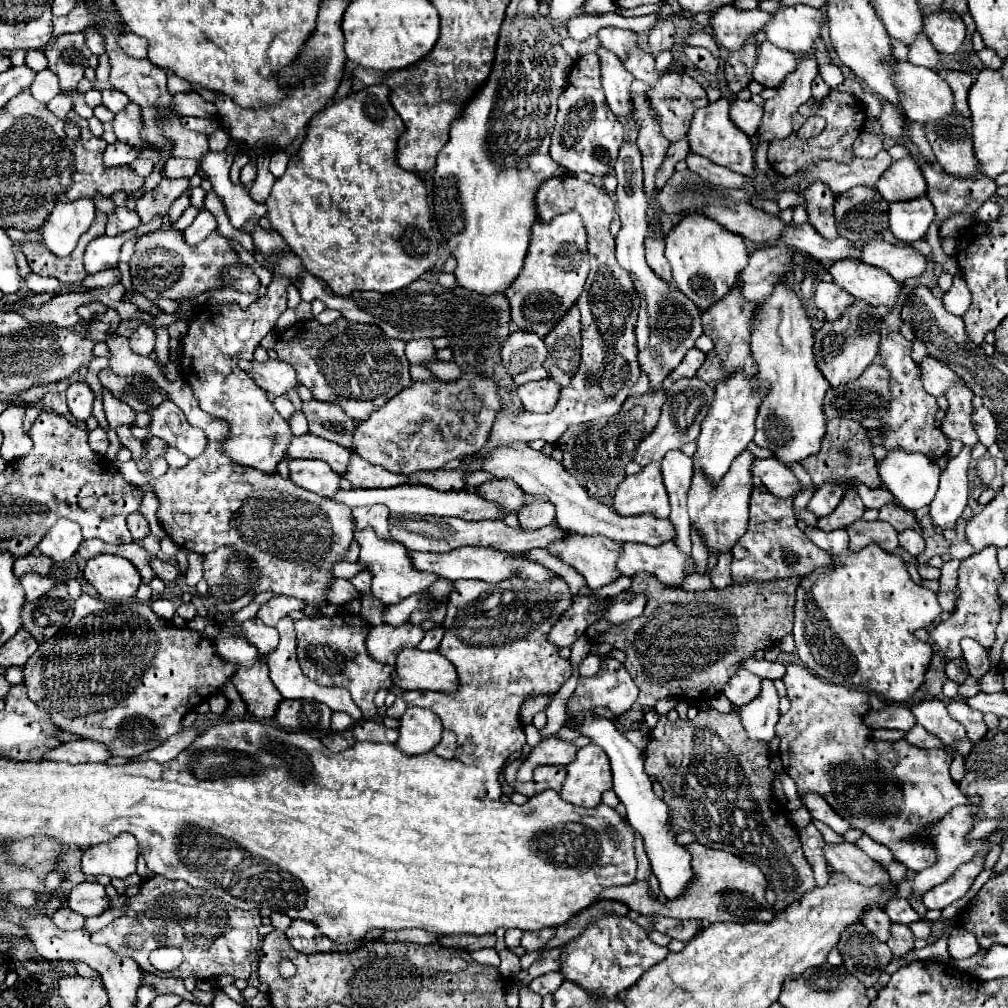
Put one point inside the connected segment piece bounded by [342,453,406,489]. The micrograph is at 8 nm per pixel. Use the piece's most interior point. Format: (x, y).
(362, 474)

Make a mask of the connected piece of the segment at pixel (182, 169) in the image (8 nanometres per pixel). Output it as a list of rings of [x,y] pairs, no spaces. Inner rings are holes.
[[[168,159],[164,165],[164,175],[170,179],[192,177],[198,169],[198,161],[194,159]]]

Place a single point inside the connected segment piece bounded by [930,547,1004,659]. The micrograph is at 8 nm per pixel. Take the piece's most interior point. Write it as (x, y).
(977, 614)

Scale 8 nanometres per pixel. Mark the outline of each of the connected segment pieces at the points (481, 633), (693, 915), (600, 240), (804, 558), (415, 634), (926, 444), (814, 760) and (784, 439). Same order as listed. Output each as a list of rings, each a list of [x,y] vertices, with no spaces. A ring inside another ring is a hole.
[[[510,577],[502,583],[482,583],[482,581],[458,581],[454,583],[454,589],[448,597],[448,613],[442,623],[444,629],[444,639],[440,647],[436,649],[440,655],[444,655],[458,673],[458,691],[452,695],[446,693],[436,693],[436,691],[426,691],[426,693],[406,693],[398,695],[394,705],[386,711],[388,717],[400,717],[404,709],[410,705],[420,705],[424,697],[424,707],[434,711],[444,729],[450,729],[458,737],[458,749],[456,757],[466,763],[466,765],[478,765],[488,771],[486,780],[486,793],[490,799],[500,799],[502,789],[498,776],[502,765],[506,763],[512,753],[520,751],[526,745],[526,735],[520,725],[520,707],[530,695],[544,695],[544,693],[556,693],[564,681],[572,675],[572,667],[566,659],[558,657],[558,649],[546,641],[546,635],[550,627],[570,609],[572,603],[572,593],[570,587],[554,577],[546,583],[534,583],[528,579],[520,577]],[[502,605],[522,605],[522,607],[532,607],[532,611],[492,611],[492,607]]]
[[[700,843],[688,845],[688,851],[692,853],[692,865],[694,865],[694,881],[690,883],[688,891],[684,891],[682,899],[668,901],[668,905],[658,903],[656,899],[650,897],[650,889],[646,881],[634,881],[626,887],[612,887],[602,891],[600,899],[614,899],[626,903],[632,911],[638,911],[642,915],[652,915],[660,913],[664,917],[676,917],[676,919],[698,919],[698,921],[708,921],[708,923],[722,923],[722,921],[732,921],[732,923],[750,923],[750,921],[772,921],[774,919],[774,909],[766,903],[766,887],[768,879],[760,871],[758,865],[738,857],[730,855],[728,851],[716,851],[710,847],[704,847]]]
[[[560,175],[540,185],[536,195],[536,205],[538,205],[538,217],[544,221],[550,221],[556,215],[576,209],[582,215],[586,227],[590,271],[584,291],[576,301],[576,307],[580,309],[582,315],[582,361],[578,373],[572,379],[572,385],[560,391],[560,401],[550,413],[540,417],[528,417],[526,411],[520,411],[516,415],[500,413],[498,419],[494,421],[486,447],[482,447],[482,451],[474,455],[474,461],[468,465],[468,471],[480,471],[486,455],[492,449],[500,447],[502,443],[514,443],[514,441],[528,443],[534,439],[556,443],[560,435],[572,425],[618,415],[622,411],[624,399],[630,393],[630,387],[640,377],[638,347],[634,335],[634,323],[636,323],[640,299],[638,293],[634,291],[634,283],[630,281],[630,275],[622,271],[622,267],[616,263],[614,237],[610,235],[610,223],[614,219],[616,203],[606,191],[598,189],[592,181],[580,181],[570,175]]]
[[[756,487],[750,497],[750,521],[748,531],[732,547],[732,581],[752,583],[752,581],[774,581],[784,577],[804,577],[818,567],[830,567],[834,555],[818,549],[808,537],[796,527],[792,499],[776,499],[764,487]]]
[[[412,623],[402,625],[378,625],[370,629],[366,639],[368,653],[378,659],[380,663],[394,665],[398,651],[406,647],[416,647],[424,637],[424,629]]]
[[[892,331],[886,337],[882,337],[878,355],[882,359],[882,365],[888,371],[892,371],[890,385],[892,385],[892,397],[894,397],[890,403],[890,411],[882,417],[884,447],[888,451],[902,449],[902,451],[910,451],[910,453],[922,453],[930,459],[938,459],[938,457],[946,455],[946,451],[948,451],[948,437],[942,433],[940,425],[936,423],[936,413],[940,407],[936,403],[936,397],[932,397],[924,391],[924,387],[920,383],[918,365],[910,357],[910,351],[912,351],[912,343],[906,341],[898,331]]]
[[[788,665],[786,675],[784,675],[782,681],[784,681],[784,685],[786,685],[786,697],[790,699],[790,709],[780,717],[780,721],[778,721],[778,725],[776,725],[776,735],[780,737],[780,759],[782,759],[784,771],[794,779],[794,783],[796,783],[796,787],[798,787],[798,793],[818,793],[818,795],[822,795],[838,815],[842,815],[844,819],[850,821],[850,825],[852,825],[854,829],[862,829],[862,831],[864,831],[866,835],[870,835],[874,841],[886,845],[886,847],[892,851],[894,859],[896,859],[898,863],[902,863],[904,867],[916,869],[916,871],[922,871],[922,869],[926,869],[926,867],[932,867],[932,865],[936,863],[936,851],[934,851],[930,839],[928,839],[928,837],[922,837],[922,833],[928,831],[934,823],[938,823],[946,813],[950,813],[952,807],[956,807],[956,805],[978,805],[978,803],[980,803],[978,797],[968,797],[968,795],[964,795],[964,793],[960,791],[958,783],[950,777],[948,767],[950,767],[952,759],[950,759],[944,751],[940,751],[940,749],[920,749],[920,747],[910,745],[908,741],[898,741],[898,743],[874,741],[874,739],[872,739],[872,729],[866,729],[866,727],[864,727],[864,717],[866,717],[868,711],[870,711],[868,693],[864,693],[864,691],[856,691],[856,689],[848,689],[848,687],[842,687],[842,685],[824,682],[824,680],[818,679],[816,675],[812,675],[808,669],[800,667],[800,665]]]
[[[778,285],[754,315],[750,345],[752,355],[758,361],[758,379],[772,385],[770,393],[758,407],[754,443],[770,449],[784,465],[800,463],[820,451],[820,443],[826,433],[824,395],[830,385],[818,371],[812,355],[814,337],[804,305],[786,285]]]

